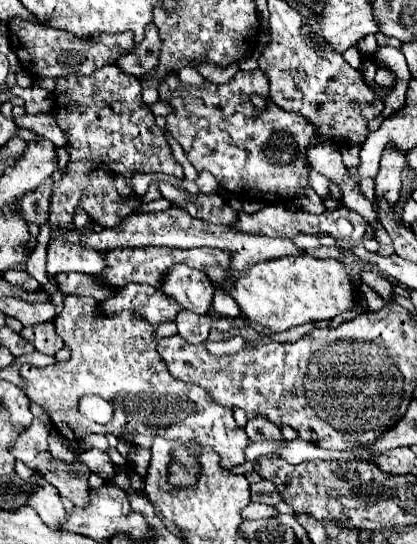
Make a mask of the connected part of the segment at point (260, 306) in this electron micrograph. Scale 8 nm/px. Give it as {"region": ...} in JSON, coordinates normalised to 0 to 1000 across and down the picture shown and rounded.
{"region":[[[681,471],[600,489],[580,500],[508,489],[494,500],[504,515],[566,551],[580,577],[604,592],[647,607],[691,607],[715,596],[791,588],[854,555],[854,529],[839,518],[820,482],[763,478],[748,471]]]}

